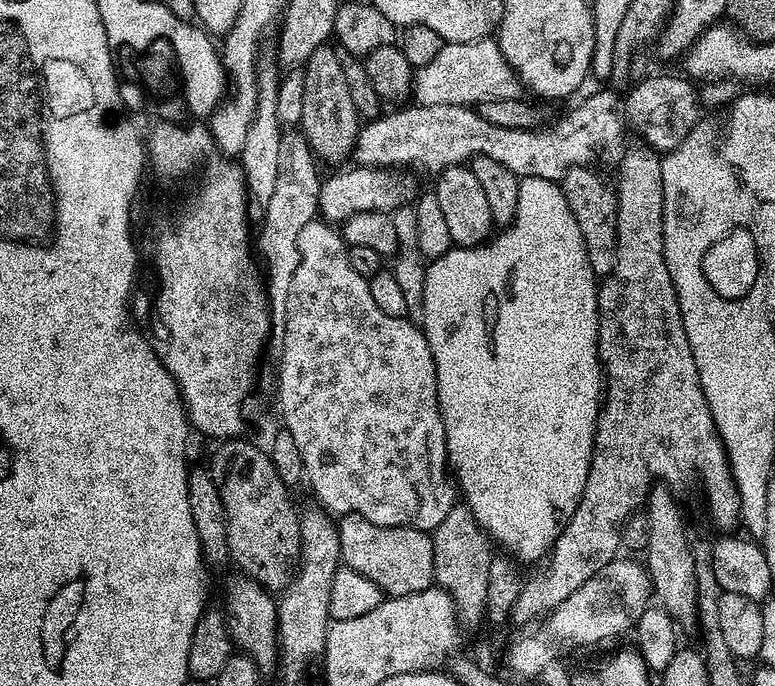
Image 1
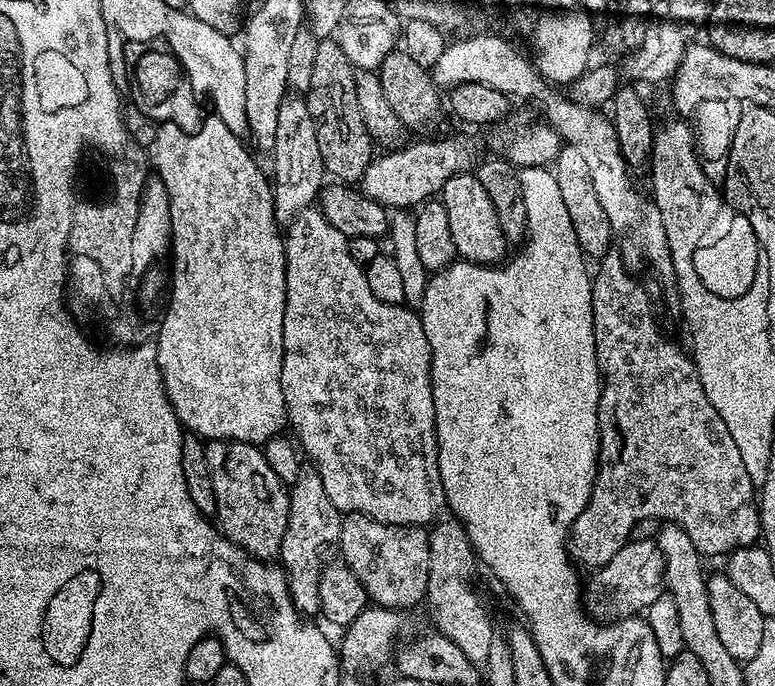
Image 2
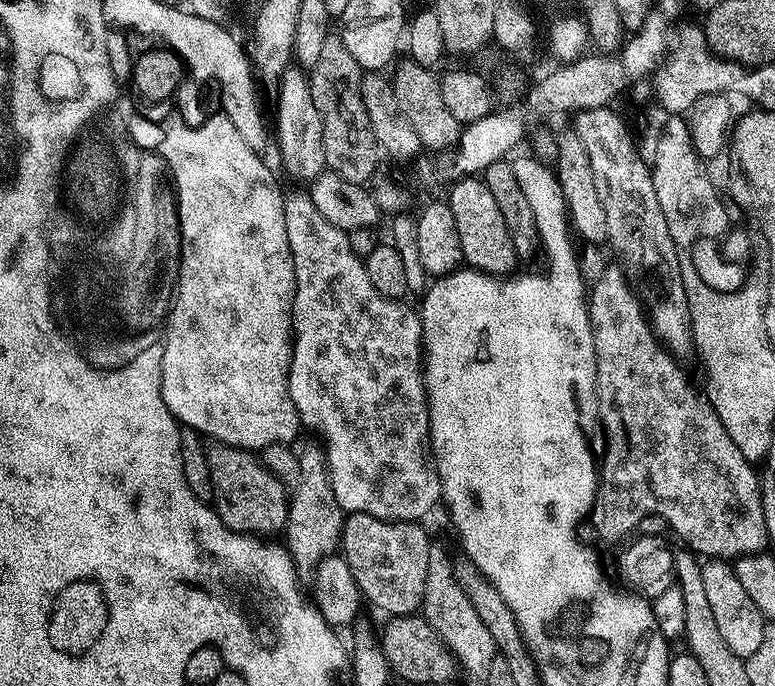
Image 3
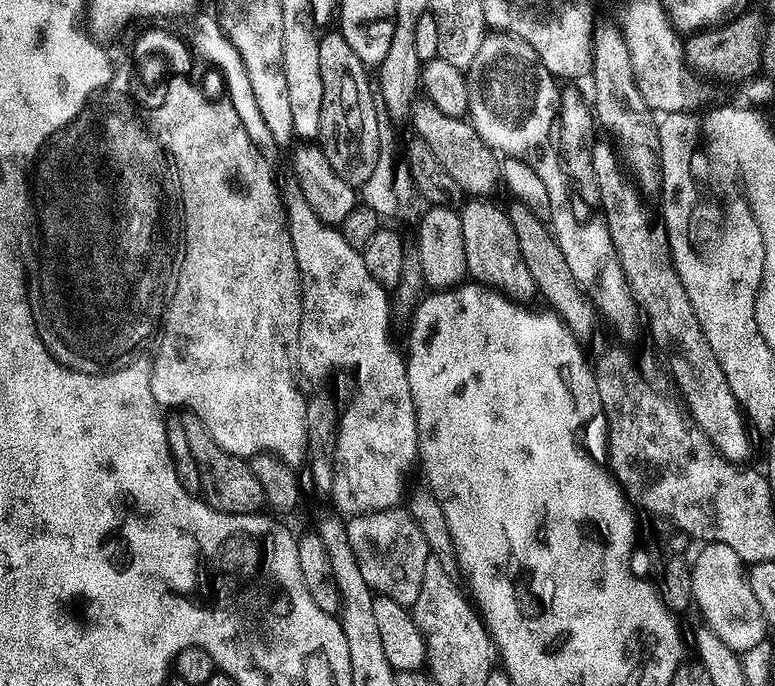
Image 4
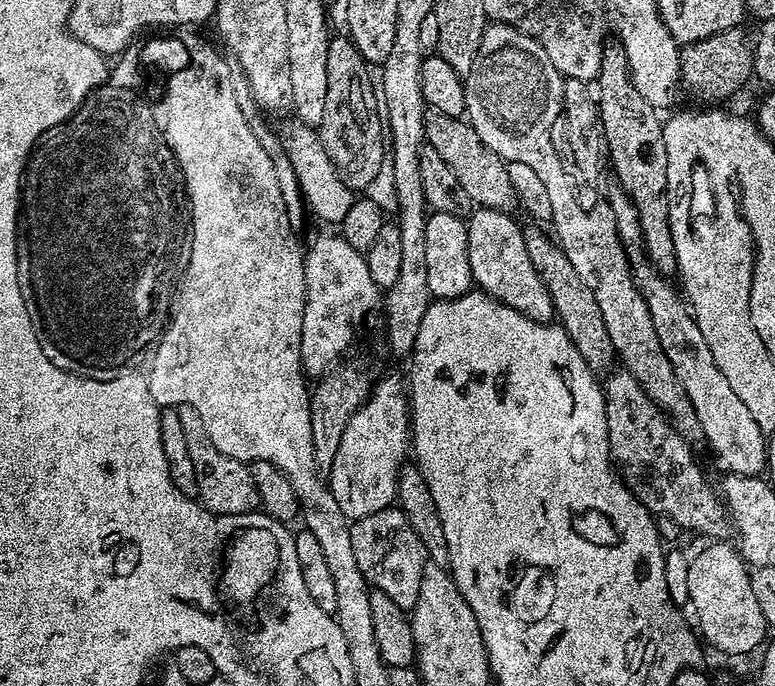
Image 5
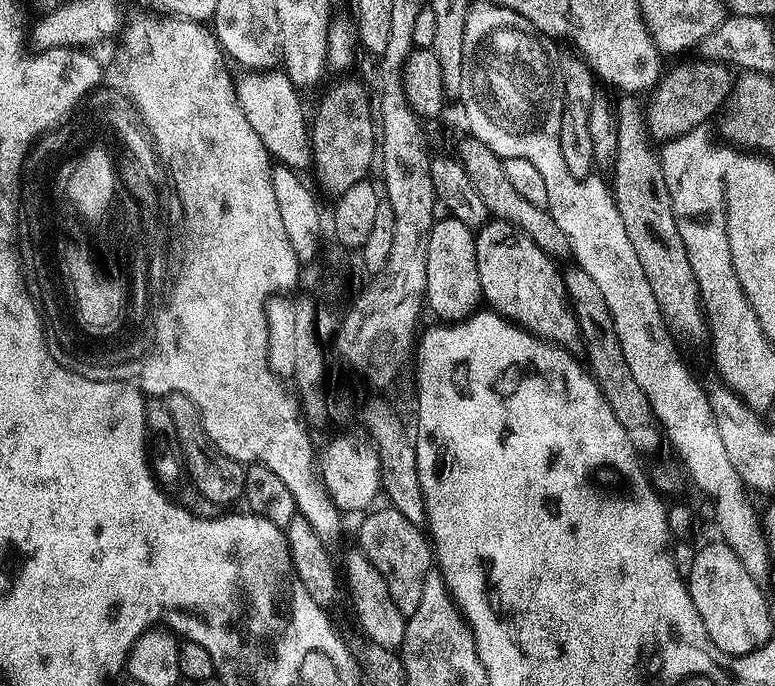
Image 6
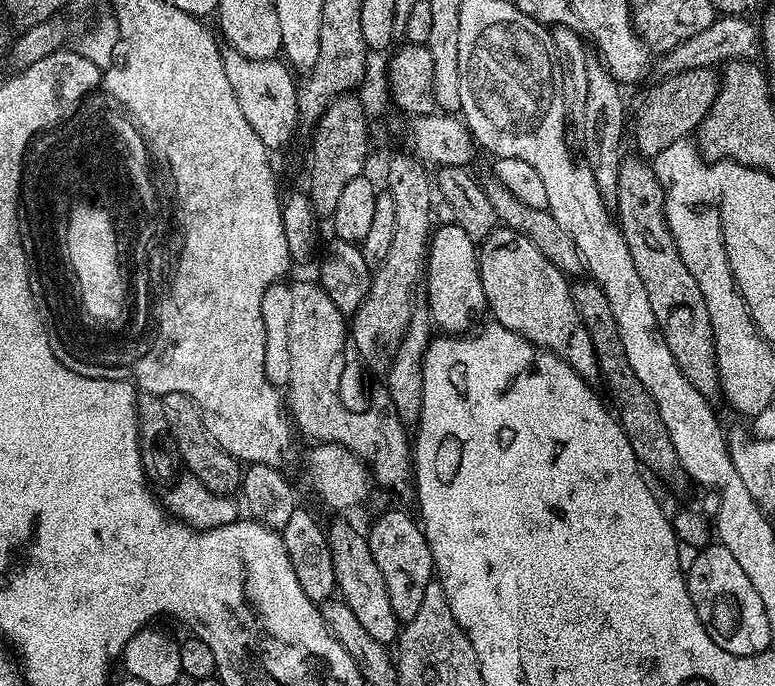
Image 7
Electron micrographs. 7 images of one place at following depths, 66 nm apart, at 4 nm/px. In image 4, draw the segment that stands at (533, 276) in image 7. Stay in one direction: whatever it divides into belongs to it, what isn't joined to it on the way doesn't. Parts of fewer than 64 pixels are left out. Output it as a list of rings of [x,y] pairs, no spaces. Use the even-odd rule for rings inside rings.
[[[468,198],[459,209],[462,242],[466,242],[468,276],[477,284],[491,286],[522,302],[528,298],[526,296],[536,292],[536,283],[534,278],[530,278],[530,270],[526,270],[526,262],[522,262],[522,250],[518,250],[518,238],[514,226],[510,226],[507,211],[490,201],[488,198]]]

